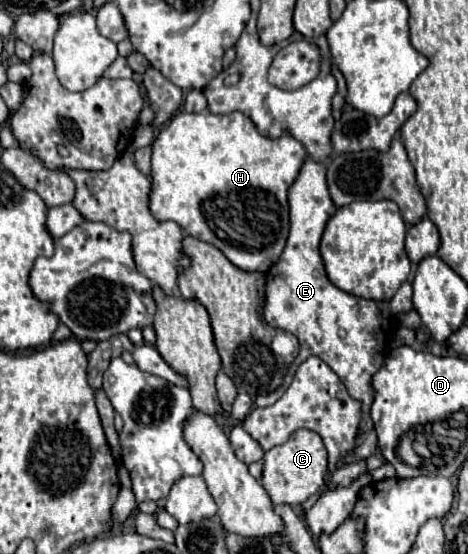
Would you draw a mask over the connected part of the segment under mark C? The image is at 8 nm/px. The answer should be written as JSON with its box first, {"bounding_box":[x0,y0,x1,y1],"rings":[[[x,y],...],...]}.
{"bounding_box":[262,429,328,505],"rings":[[[298,429],[290,435],[290,439],[264,455],[264,471],[262,471],[262,487],[270,495],[272,503],[288,503],[300,505],[310,495],[318,493],[328,475],[328,453],[324,447],[322,437],[310,429]]]}

